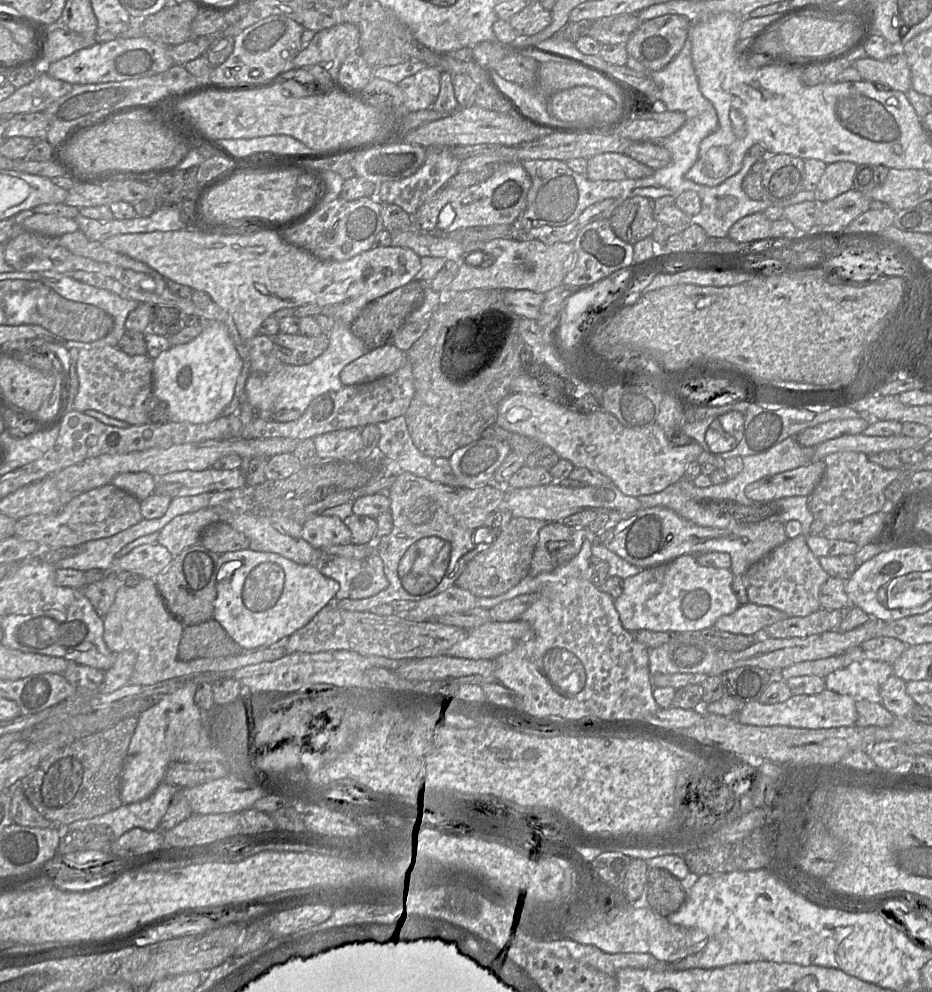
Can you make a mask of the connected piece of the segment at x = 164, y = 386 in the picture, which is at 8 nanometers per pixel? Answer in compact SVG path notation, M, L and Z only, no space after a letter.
M207 321L195 339L171 346L153 360L152 393L167 404L171 422L209 423L219 418L231 403L242 368L243 361L228 326L221 321Z

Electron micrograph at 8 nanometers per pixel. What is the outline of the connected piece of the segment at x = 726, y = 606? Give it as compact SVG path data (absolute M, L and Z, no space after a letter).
M681 555L670 562L653 566L650 568L645 568L640 573L625 578L623 585L623 592L618 598L614 599L614 606L619 614L622 626L627 631L632 633L635 633L639 630L650 630L654 632L668 632L668 633L699 632L706 628L713 627L715 621L719 617L733 613L740 606L740 603L737 600L737 597L735 596L731 587L733 577L734 575L729 569L704 567L698 564L694 555Z

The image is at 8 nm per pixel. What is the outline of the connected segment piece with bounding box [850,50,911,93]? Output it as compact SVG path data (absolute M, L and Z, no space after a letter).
M901 50L885 60L876 60L874 58L858 59L850 65L854 67L862 76L863 80L890 88L896 91L906 93L911 88L911 73L907 63L907 58Z

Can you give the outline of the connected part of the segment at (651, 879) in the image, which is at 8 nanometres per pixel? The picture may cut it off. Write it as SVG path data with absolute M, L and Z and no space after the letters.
M649 868L644 897L638 901L667 917L686 901L684 882L664 869Z

